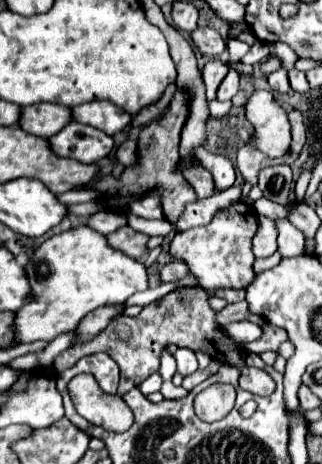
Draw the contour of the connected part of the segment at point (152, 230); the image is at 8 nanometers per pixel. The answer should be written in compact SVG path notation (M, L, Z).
M132 214L127 215L128 225L138 232L142 232L149 237L166 236L176 229L175 224L171 224L166 219L162 220L147 220Z

